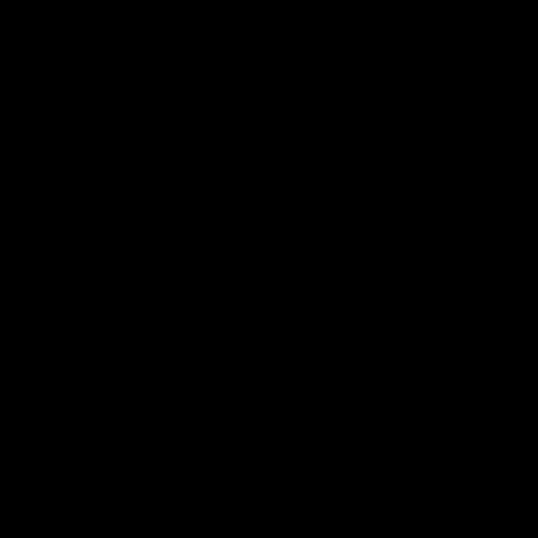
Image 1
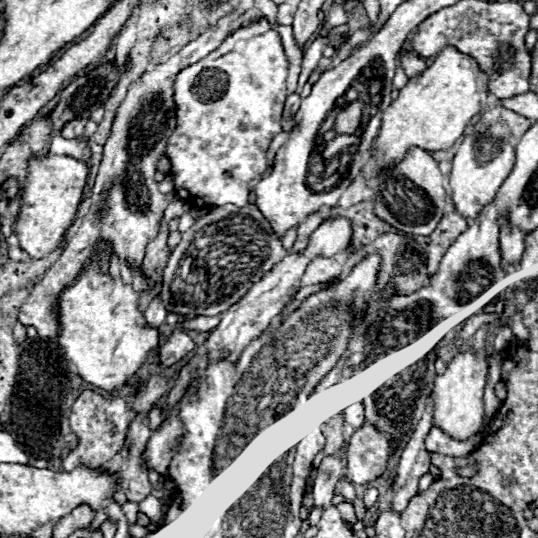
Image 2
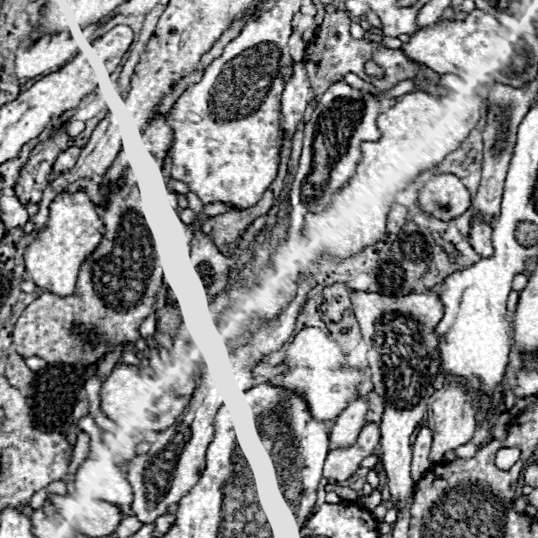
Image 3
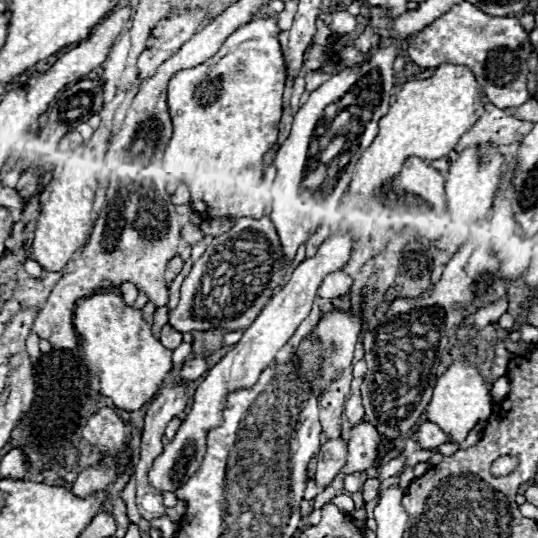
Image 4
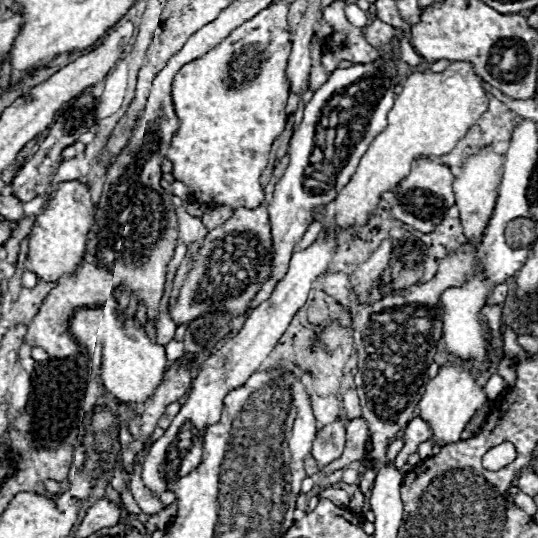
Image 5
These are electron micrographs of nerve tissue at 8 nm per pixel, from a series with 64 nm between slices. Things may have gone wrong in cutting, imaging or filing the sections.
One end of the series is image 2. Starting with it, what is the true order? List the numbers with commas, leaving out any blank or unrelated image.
2, 4, 5, 3

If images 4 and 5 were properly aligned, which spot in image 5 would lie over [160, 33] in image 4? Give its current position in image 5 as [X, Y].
[168, 26]

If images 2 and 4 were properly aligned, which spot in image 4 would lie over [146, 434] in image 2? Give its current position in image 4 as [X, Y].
[161, 450]

